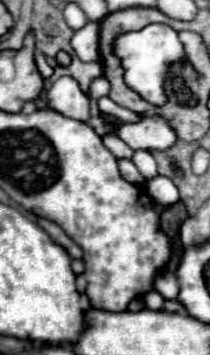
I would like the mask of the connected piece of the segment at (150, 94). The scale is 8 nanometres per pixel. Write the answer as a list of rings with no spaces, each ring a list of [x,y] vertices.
[[[151,23],[139,31],[119,33],[113,39],[111,47],[113,47],[115,57],[121,61],[125,85],[131,91],[135,91],[143,101],[157,105],[157,107],[163,107],[163,103],[167,103],[167,99],[169,99],[167,91],[165,91],[165,81],[167,81],[167,73],[169,73],[171,65],[187,61],[185,49],[177,37],[177,31],[171,29],[169,25]]]

